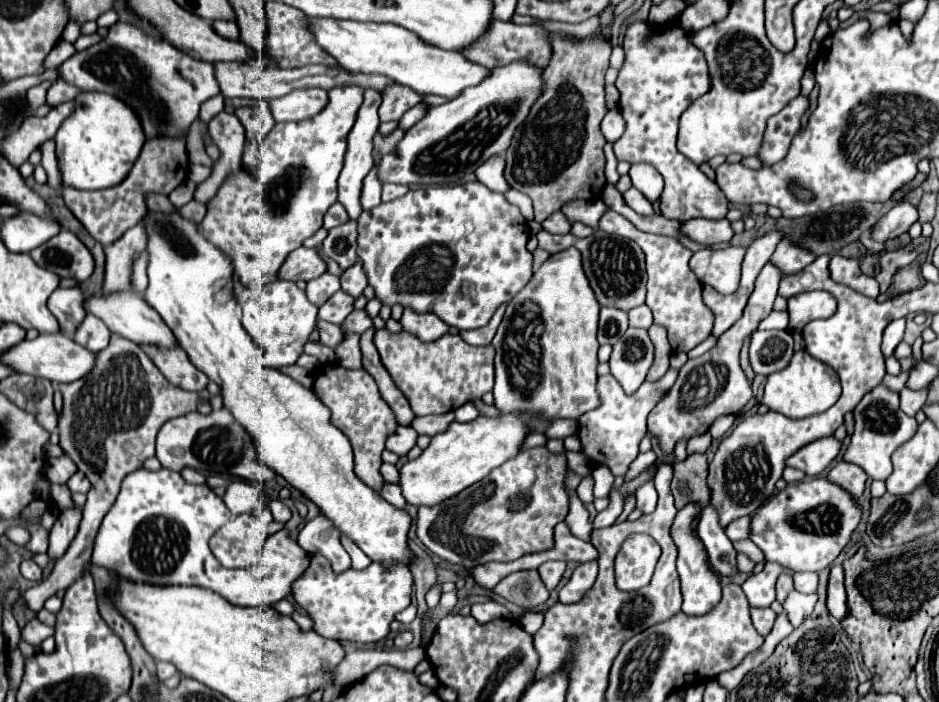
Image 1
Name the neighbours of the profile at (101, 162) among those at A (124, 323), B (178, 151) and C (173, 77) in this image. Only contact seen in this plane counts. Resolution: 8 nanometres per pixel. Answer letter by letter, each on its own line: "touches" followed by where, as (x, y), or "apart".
A: apart
B: touches (115, 185)
C: touches (121, 104)

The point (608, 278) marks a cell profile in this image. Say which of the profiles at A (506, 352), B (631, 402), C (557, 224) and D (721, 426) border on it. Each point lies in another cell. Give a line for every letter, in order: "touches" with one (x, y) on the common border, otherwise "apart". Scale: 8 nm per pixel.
A: touches (583, 270)
B: apart
C: touches (554, 233)
D: apart

